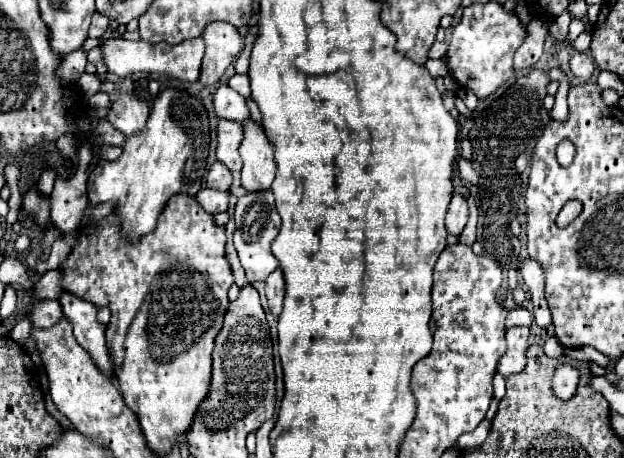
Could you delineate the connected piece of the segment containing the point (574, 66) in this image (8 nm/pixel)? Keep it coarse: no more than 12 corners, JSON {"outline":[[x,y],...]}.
{"outline":[[573,54],[569,70],[577,80],[587,82],[595,70],[589,54]]}

